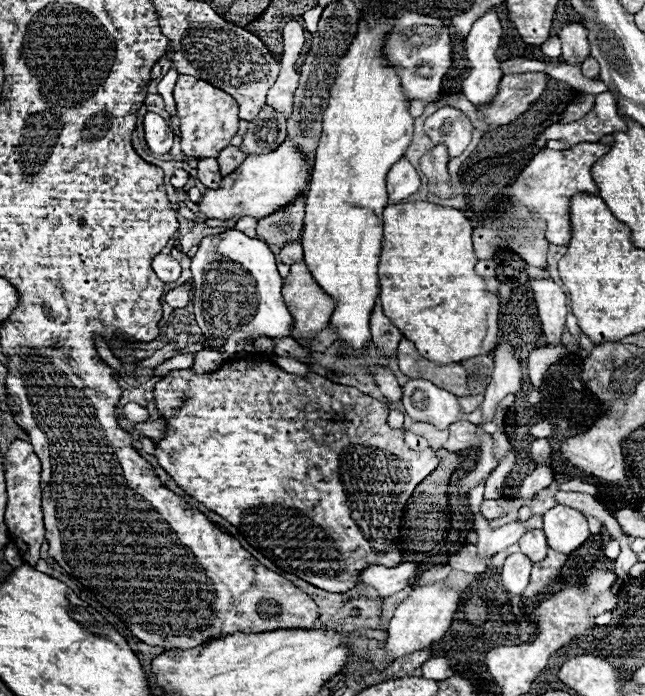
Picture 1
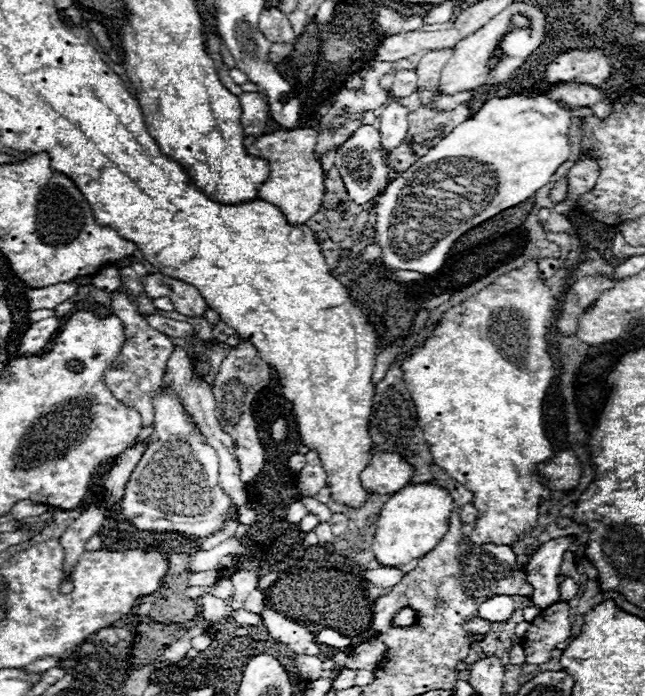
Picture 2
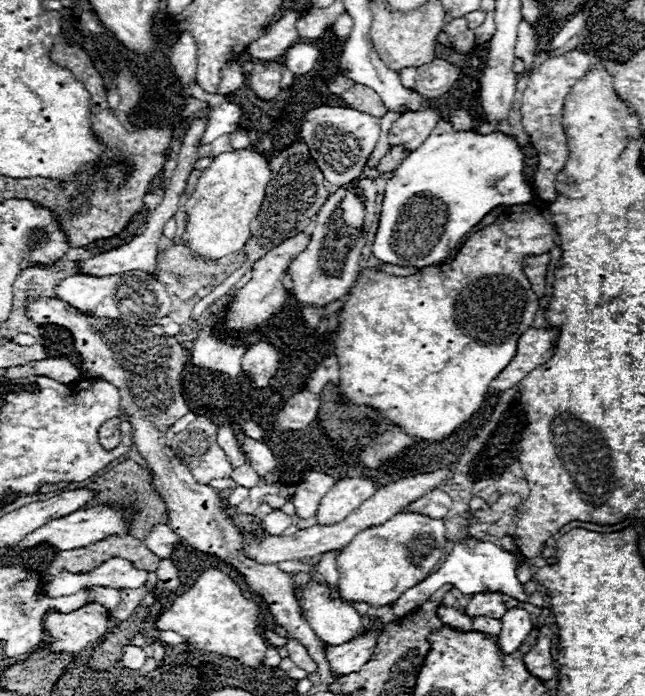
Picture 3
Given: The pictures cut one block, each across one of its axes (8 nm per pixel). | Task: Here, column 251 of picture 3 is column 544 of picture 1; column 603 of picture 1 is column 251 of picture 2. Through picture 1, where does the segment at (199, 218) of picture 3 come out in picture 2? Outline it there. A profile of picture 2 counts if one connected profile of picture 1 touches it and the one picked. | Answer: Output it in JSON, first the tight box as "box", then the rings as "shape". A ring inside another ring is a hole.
{"box":[246,128,324,224],"shape":[[[294,128],[294,130],[278,130],[272,134],[260,136],[254,144],[246,148],[248,156],[258,156],[268,160],[270,176],[258,188],[258,198],[268,200],[270,204],[278,206],[280,212],[286,216],[288,224],[304,224],[310,216],[316,214],[324,196],[324,172],[320,160],[314,156],[316,144],[316,130],[314,128]]]}

